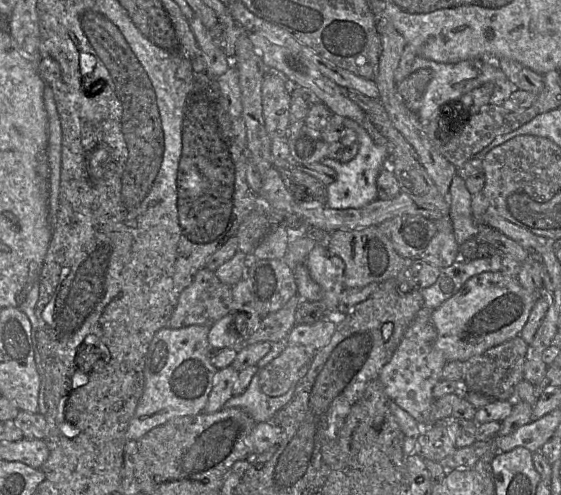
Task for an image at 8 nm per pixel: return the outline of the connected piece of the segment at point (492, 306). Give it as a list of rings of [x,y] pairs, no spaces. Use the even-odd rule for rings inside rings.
[[[501,271],[471,277],[431,313],[437,332],[436,348],[447,361],[466,363],[472,357],[519,336],[542,293],[524,289],[517,278],[506,276]]]

